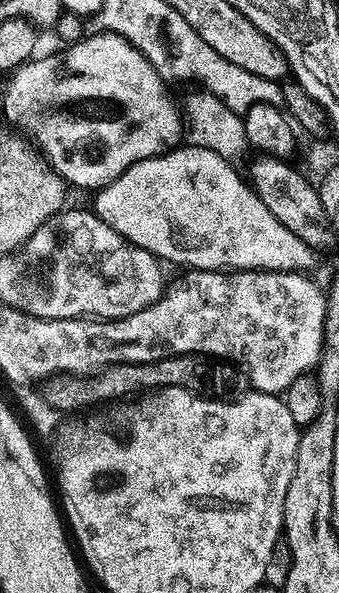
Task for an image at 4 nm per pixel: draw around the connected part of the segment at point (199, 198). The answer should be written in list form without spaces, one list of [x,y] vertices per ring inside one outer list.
[[[175,146],[169,152],[136,162],[120,178],[97,189],[92,211],[129,244],[140,246],[159,261],[183,264],[186,270],[200,272],[301,272],[309,273],[315,249],[305,244],[284,222],[276,222],[272,210],[260,202],[249,183],[233,168],[227,157],[207,148]]]

